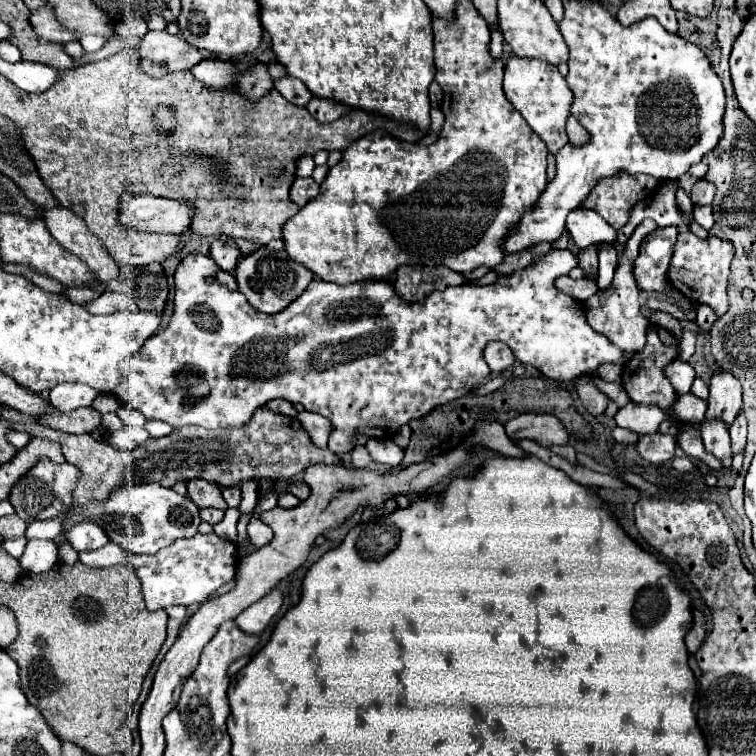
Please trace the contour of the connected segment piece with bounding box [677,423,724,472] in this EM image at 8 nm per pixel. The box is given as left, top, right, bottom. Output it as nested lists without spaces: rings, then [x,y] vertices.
[[[684,423],[679,427],[679,430],[677,435],[678,446],[682,448],[688,456],[706,462],[714,472],[724,470],[722,462],[706,452],[702,443],[699,427],[694,426],[694,424]]]

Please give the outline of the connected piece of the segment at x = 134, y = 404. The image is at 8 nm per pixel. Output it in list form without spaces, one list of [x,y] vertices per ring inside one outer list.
[[[550,250],[534,266],[530,266],[522,272],[514,272],[506,278],[500,278],[494,284],[456,286],[456,288],[446,288],[442,292],[436,290],[430,296],[426,296],[426,300],[420,300],[418,304],[406,304],[404,300],[398,300],[398,292],[394,292],[394,286],[390,282],[384,282],[384,280],[366,280],[366,284],[346,284],[346,286],[330,284],[324,280],[312,280],[300,298],[296,298],[288,308],[284,308],[282,312],[272,316],[272,314],[262,314],[262,312],[254,310],[248,304],[246,296],[242,296],[240,292],[230,292],[228,288],[218,284],[216,282],[218,266],[214,264],[214,260],[210,256],[190,254],[178,264],[176,274],[174,274],[176,300],[174,300],[174,316],[172,316],[170,324],[160,334],[154,334],[152,338],[148,338],[144,342],[144,346],[132,358],[128,358],[124,362],[124,366],[120,368],[120,386],[114,388],[114,392],[100,392],[100,390],[90,388],[88,384],[82,384],[82,382],[62,382],[50,390],[50,400],[52,400],[54,408],[60,408],[62,412],[70,412],[70,410],[76,410],[82,406],[92,406],[96,396],[112,394],[124,403],[122,405],[142,412],[148,420],[162,420],[162,422],[170,424],[172,428],[182,428],[182,426],[194,424],[194,426],[204,426],[204,428],[214,430],[214,428],[238,428],[252,418],[256,408],[266,406],[266,402],[270,402],[274,398],[282,398],[282,400],[288,400],[292,404],[300,402],[300,404],[304,404],[304,408],[308,412],[318,412],[318,414],[326,416],[332,422],[332,434],[328,440],[328,448],[334,454],[342,456],[342,454],[348,454],[354,450],[354,446],[356,446],[354,434],[360,432],[360,434],[366,434],[370,438],[391,438],[390,435],[398,432],[398,428],[402,424],[408,424],[412,418],[422,418],[432,408],[446,404],[452,398],[460,398],[466,392],[470,392],[478,382],[482,382],[490,374],[490,368],[482,358],[482,350],[490,340],[500,340],[500,342],[508,344],[518,362],[532,364],[534,368],[538,368],[546,378],[551,380],[568,382],[580,374],[592,374],[600,364],[616,364],[616,361],[621,361],[621,365],[624,365],[623,352],[617,346],[612,346],[608,342],[608,338],[602,338],[602,334],[598,334],[590,328],[590,324],[586,322],[586,316],[584,316],[584,306],[578,300],[574,300],[574,298],[570,298],[554,288],[554,280],[562,274],[568,274],[576,266],[578,266],[578,260],[572,256],[570,250]]]

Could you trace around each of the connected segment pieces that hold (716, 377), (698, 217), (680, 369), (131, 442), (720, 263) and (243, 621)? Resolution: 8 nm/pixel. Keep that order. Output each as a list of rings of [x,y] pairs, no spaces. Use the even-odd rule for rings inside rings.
[[[726,370],[714,372],[710,376],[710,398],[706,418],[722,418],[732,424],[736,414],[742,410],[742,386],[736,376]]]
[[[694,206],[692,212],[694,222],[698,222],[704,230],[710,230],[714,226],[714,218],[712,218],[712,206]]]
[[[674,360],[672,364],[666,366],[666,376],[670,384],[674,386],[674,390],[678,390],[678,394],[686,394],[690,392],[694,382],[694,368],[688,362]]]
[[[124,426],[122,430],[110,432],[110,440],[106,440],[110,446],[114,448],[124,448],[124,450],[132,450],[140,444],[144,444],[148,440],[148,432],[144,428],[132,428],[132,426]]]
[[[684,232],[678,236],[668,278],[672,286],[680,290],[688,300],[696,304],[708,304],[710,308],[714,308],[718,316],[722,316],[728,310],[726,286],[728,286],[732,256],[734,256],[734,246],[730,240],[722,240],[722,238],[700,240],[692,232]]]
[[[276,588],[270,594],[266,594],[262,600],[248,606],[238,618],[234,618],[234,622],[244,634],[258,636],[268,626],[272,616],[280,610],[280,606],[282,606],[282,592]]]

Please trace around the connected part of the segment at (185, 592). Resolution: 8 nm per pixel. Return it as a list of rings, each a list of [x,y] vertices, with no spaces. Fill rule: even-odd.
[[[198,532],[190,540],[176,540],[152,556],[132,556],[132,564],[142,582],[146,608],[156,612],[174,604],[192,606],[210,600],[220,586],[232,580],[232,574],[236,572],[237,549],[233,542],[219,538],[214,532]]]

